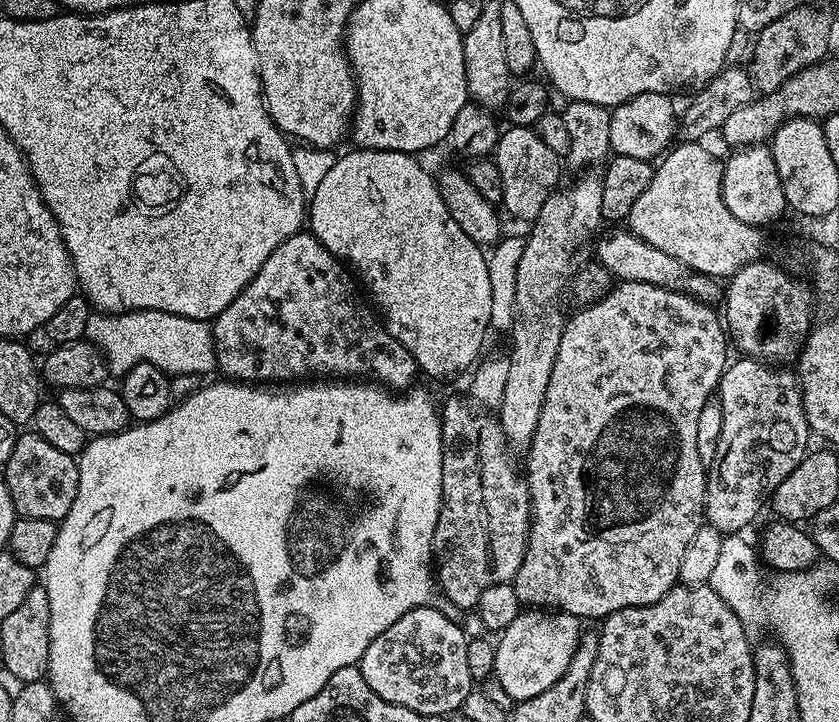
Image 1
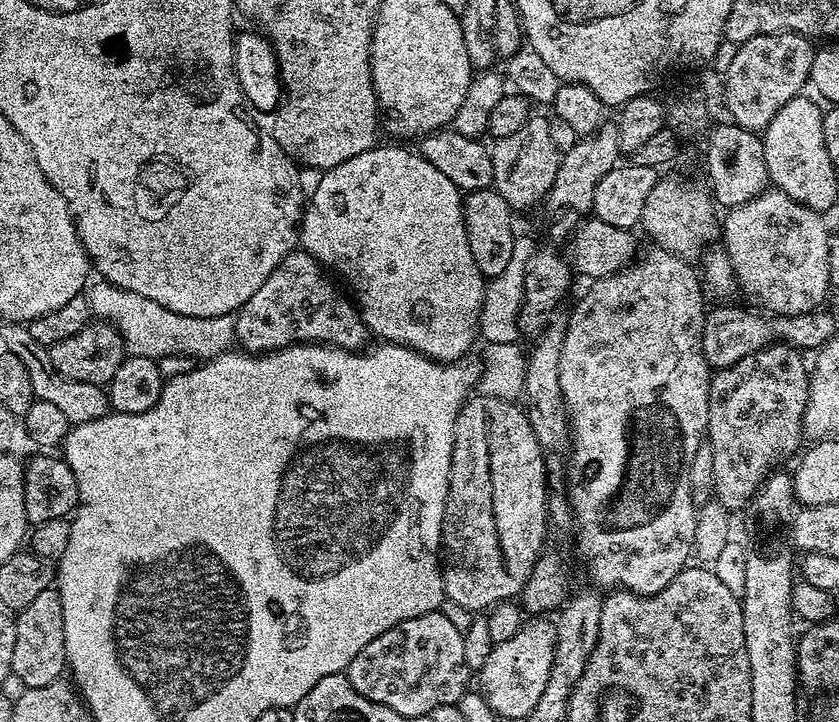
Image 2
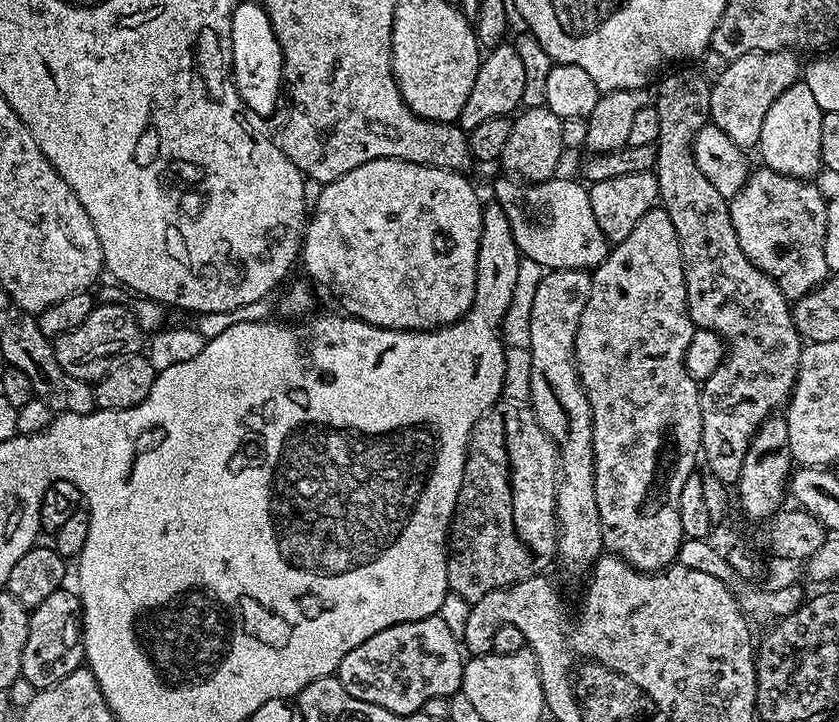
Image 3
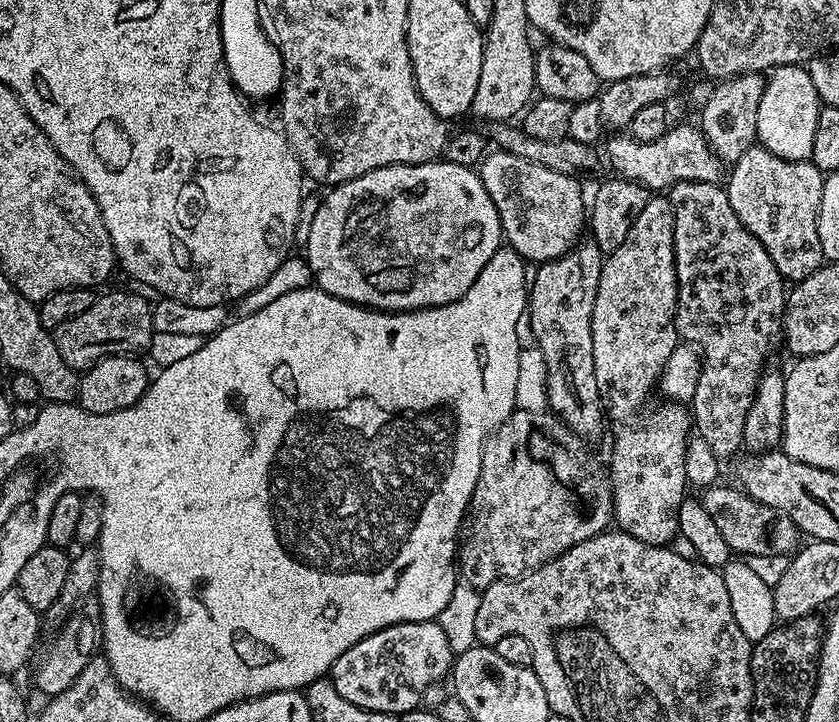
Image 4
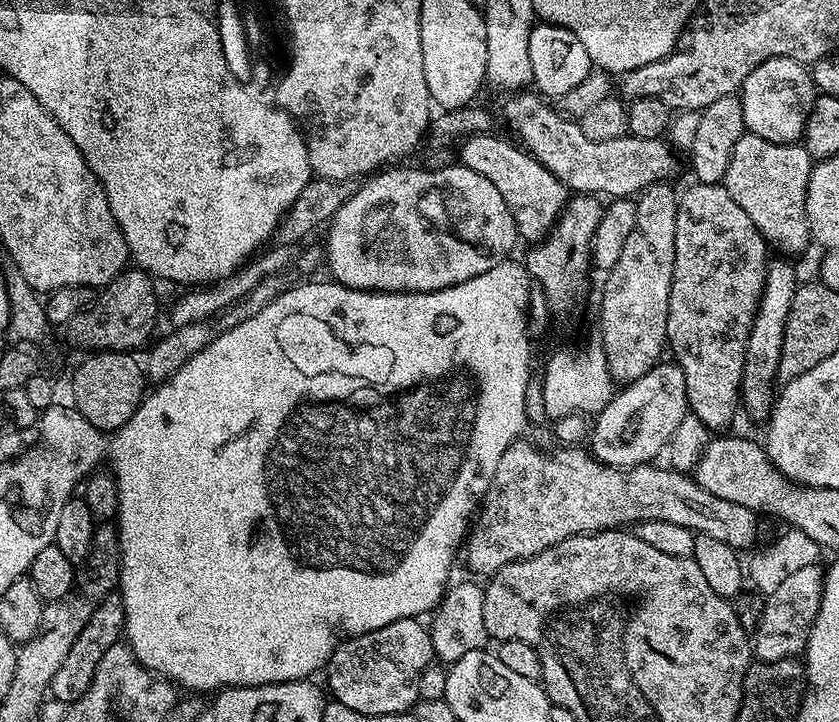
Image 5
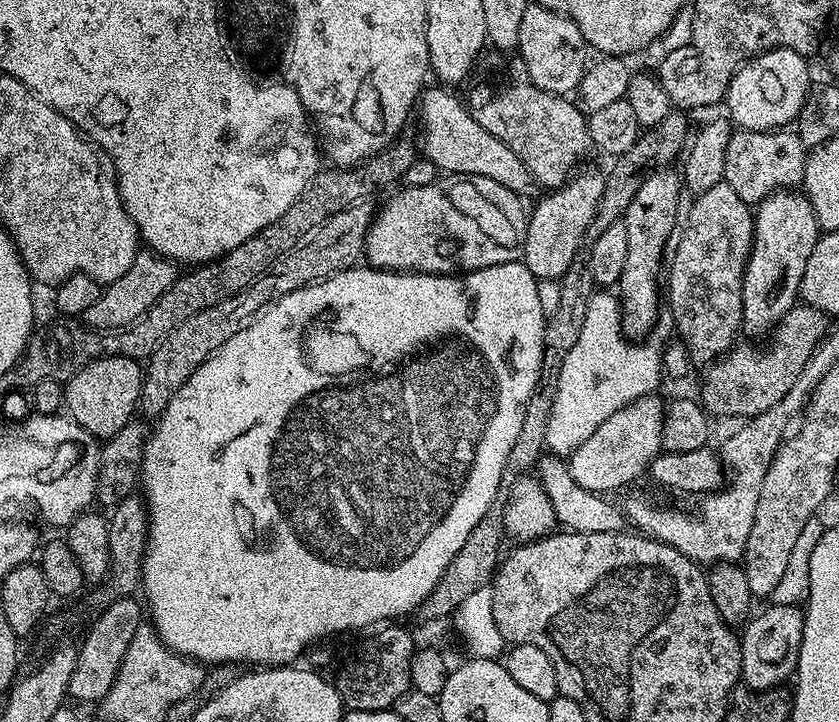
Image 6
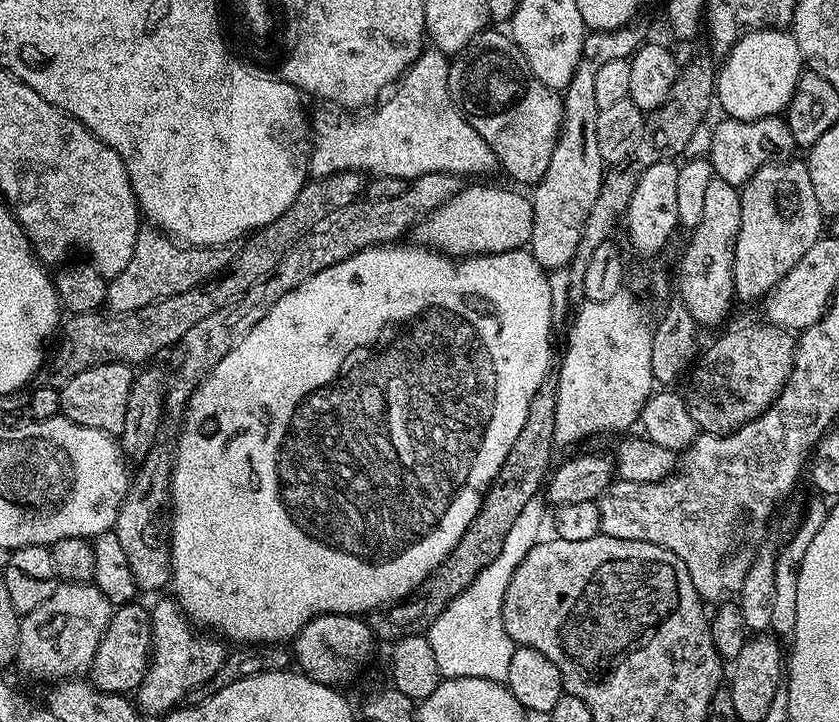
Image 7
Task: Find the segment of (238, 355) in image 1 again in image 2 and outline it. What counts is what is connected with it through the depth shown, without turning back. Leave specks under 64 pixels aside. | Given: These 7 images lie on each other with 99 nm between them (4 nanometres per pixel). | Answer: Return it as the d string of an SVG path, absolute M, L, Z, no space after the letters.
M289 252L235 313L235 343L248 354L275 354L293 344L331 344L333 348L363 349L363 344L370 340L364 318L359 307L336 289L335 282L324 265L309 252Z

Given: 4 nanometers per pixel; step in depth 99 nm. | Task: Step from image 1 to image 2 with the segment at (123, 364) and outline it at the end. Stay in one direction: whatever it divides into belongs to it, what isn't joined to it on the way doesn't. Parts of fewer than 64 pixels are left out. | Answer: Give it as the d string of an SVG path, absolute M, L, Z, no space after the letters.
M107 282L99 283L93 283L86 292L93 317L114 325L128 356L145 356L157 362L163 361L163 356L197 356L197 361L207 362L221 352L229 351L233 343L234 320L231 315L198 318L174 314L174 310L150 302L150 298L124 292Z

